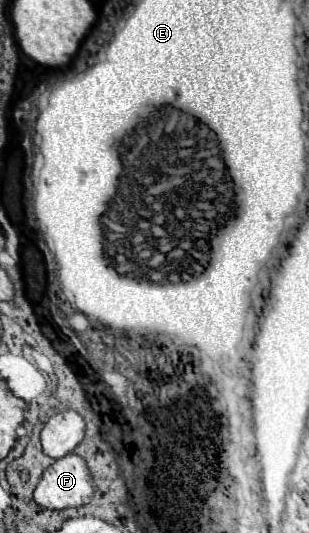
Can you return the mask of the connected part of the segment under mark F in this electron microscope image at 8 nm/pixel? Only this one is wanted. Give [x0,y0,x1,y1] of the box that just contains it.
[34,454,92,510]

